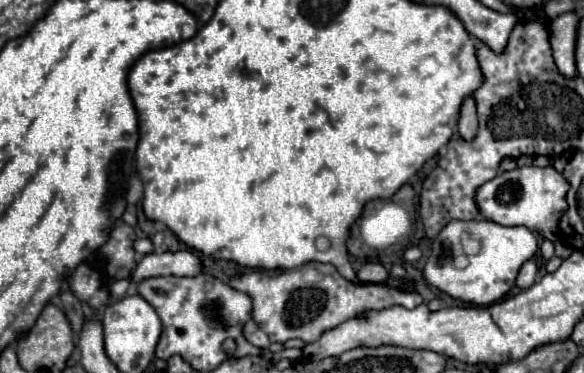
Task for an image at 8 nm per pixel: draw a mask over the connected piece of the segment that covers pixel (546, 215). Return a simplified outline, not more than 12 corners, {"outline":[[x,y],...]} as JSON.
{"outline":[[518,167],[478,189],[480,213],[556,241],[568,179]]}

